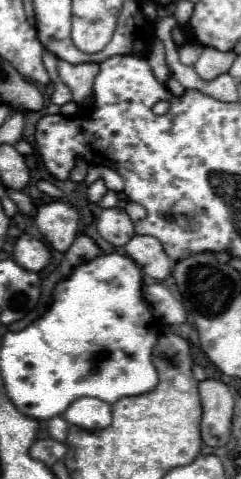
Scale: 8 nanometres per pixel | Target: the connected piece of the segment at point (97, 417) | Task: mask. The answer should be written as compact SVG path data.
M79 398L63 414L69 424L81 426L85 430L107 428L111 422L111 406L99 398Z

